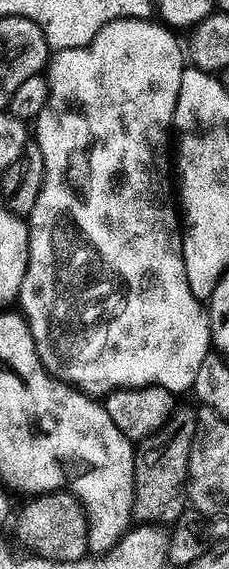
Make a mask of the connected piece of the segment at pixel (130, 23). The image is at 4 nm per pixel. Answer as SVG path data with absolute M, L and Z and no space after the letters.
M120 18L107 25L87 47L55 52L45 69L49 82L49 102L33 121L33 142L41 150L43 159L43 185L37 196L37 206L33 206L30 216L26 217L29 266L25 270L25 282L21 282L17 304L22 315L27 318L37 354L47 371L59 380L75 385L79 391L92 398L106 397L107 393L116 392L118 388L144 388L154 384L173 394L180 394L186 388L187 391L194 389L197 369L213 348L211 323L204 301L197 299L193 290L189 290L189 278L185 278L181 216L173 195L173 160L169 155L169 141L173 136L171 127L175 118L177 93L181 90L185 52L179 49L173 36L175 34L168 27L151 22L147 18Z

